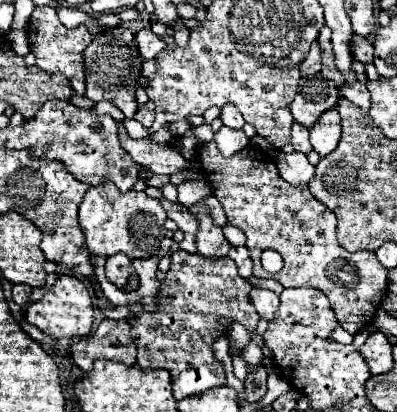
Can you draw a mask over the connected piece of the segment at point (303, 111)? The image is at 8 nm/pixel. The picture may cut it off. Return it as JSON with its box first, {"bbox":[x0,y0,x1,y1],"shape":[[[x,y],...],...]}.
{"bbox":[291,76,339,128],"shape":[[[323,76],[303,78],[299,92],[291,102],[291,114],[295,122],[299,122],[305,128],[311,128],[319,120],[319,116],[325,110],[337,106],[337,102],[339,102],[339,90],[335,82]]]}

